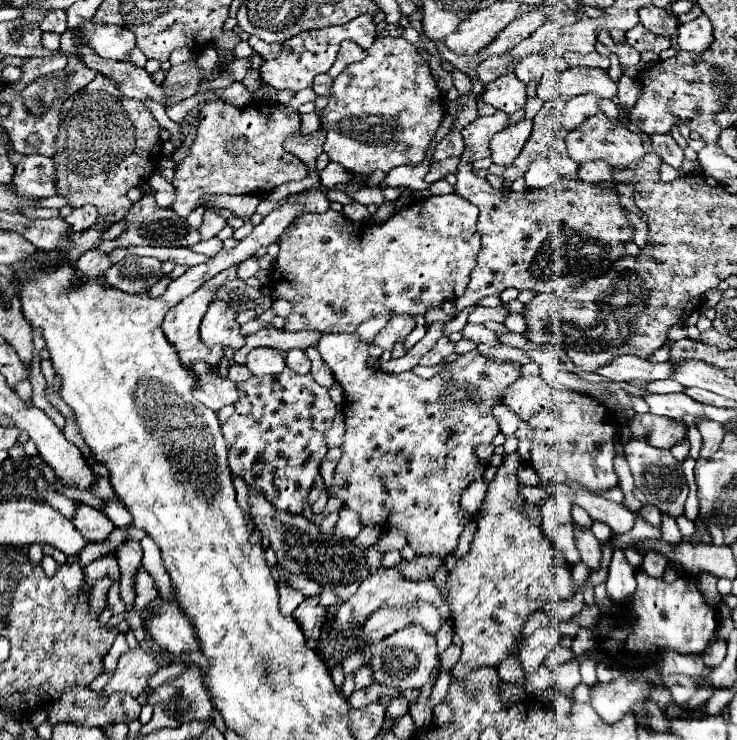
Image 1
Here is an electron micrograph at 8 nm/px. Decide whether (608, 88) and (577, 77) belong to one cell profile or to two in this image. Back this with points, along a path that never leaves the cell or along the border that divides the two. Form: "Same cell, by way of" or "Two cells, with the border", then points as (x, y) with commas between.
Same cell, by way of (592, 80)

